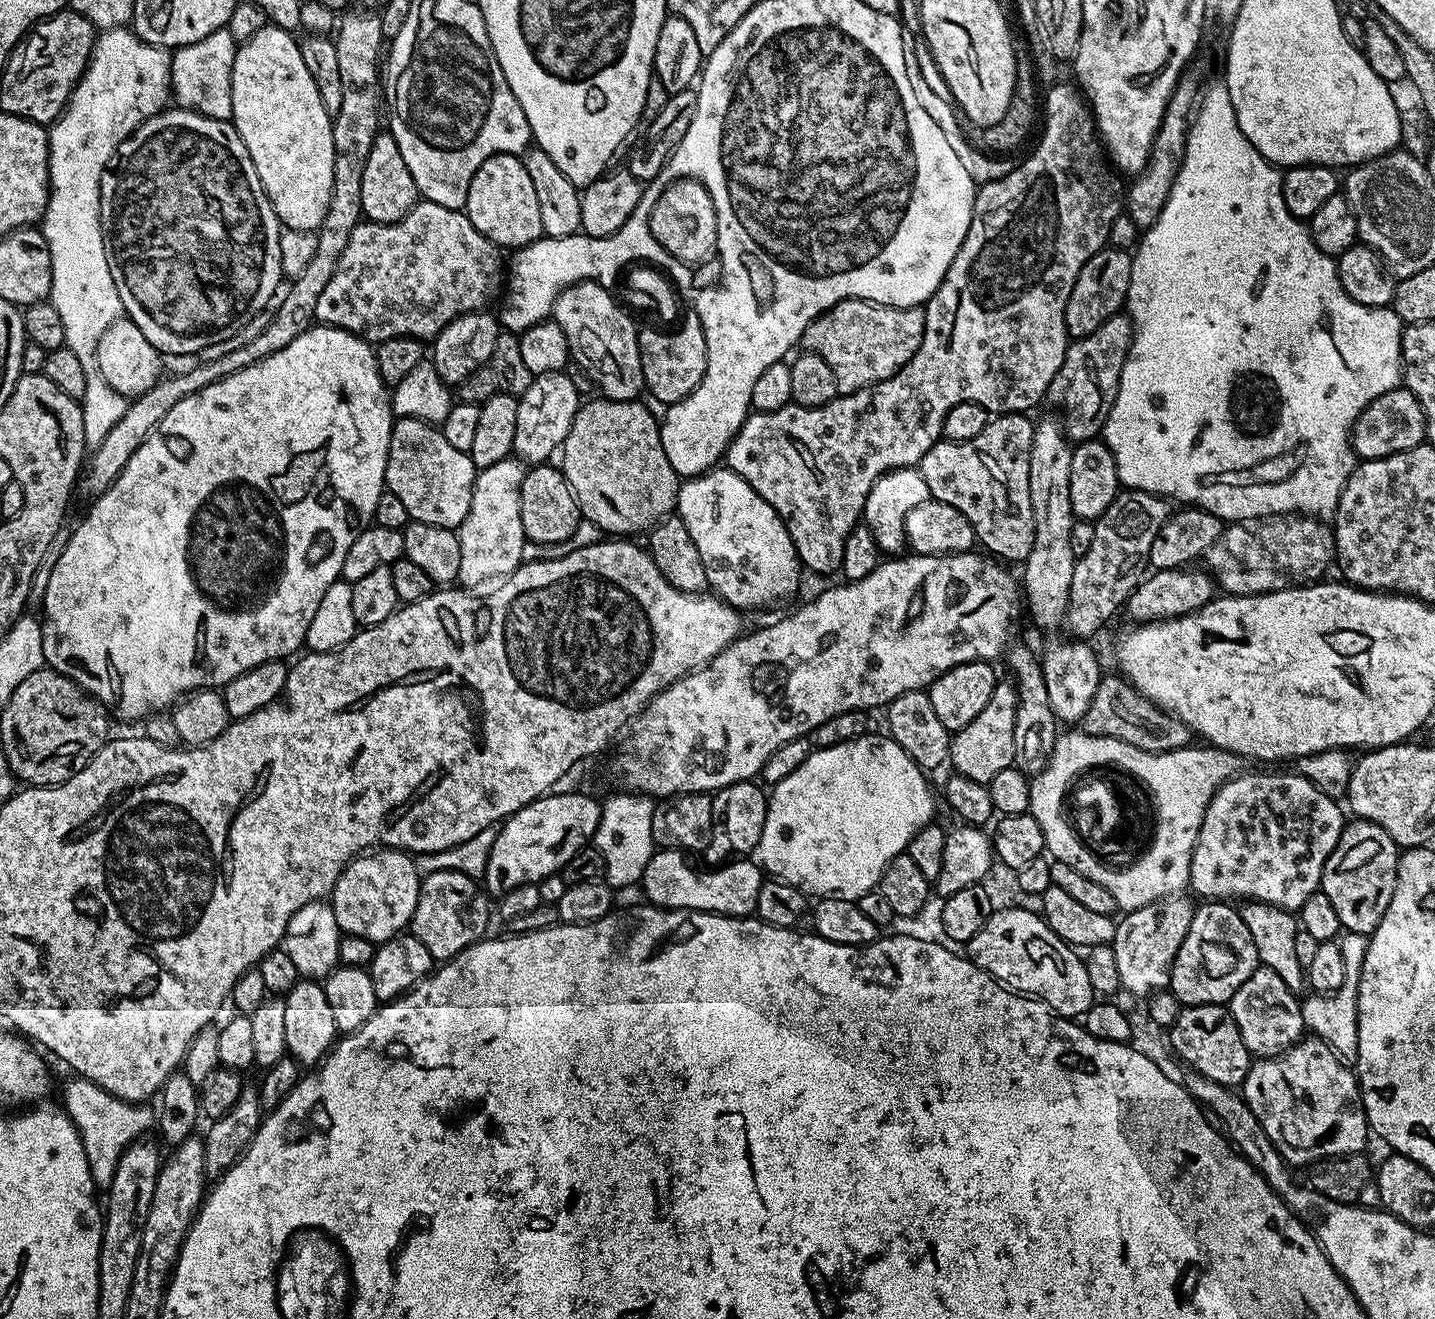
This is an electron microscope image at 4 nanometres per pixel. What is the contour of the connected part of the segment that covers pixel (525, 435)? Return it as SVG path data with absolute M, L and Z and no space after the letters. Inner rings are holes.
M551 372L545 376L537 376L532 381L530 390L526 390L523 396L519 397L520 405L518 406L518 427L514 433L513 453L525 465L535 466L551 461L552 455L557 455L558 449L563 445L564 439L570 434L570 426L576 417L576 411L579 410L582 397L575 388L575 382L571 375L564 372Z

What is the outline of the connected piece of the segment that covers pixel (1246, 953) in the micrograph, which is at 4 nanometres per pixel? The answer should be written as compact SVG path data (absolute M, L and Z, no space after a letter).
M1204 902L1195 909L1192 921L1186 930L1186 938L1182 938L1182 946L1178 946L1178 954L1172 963L1170 991L1180 1000L1181 1005L1189 1004L1222 1004L1227 1005L1232 995L1254 974L1258 967L1254 938L1250 938L1250 930L1246 930L1246 922L1242 922L1239 911L1231 908L1228 902Z

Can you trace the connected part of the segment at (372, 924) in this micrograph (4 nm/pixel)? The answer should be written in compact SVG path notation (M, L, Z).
M372 850L357 855L342 870L330 893L341 933L366 938L377 946L401 935L411 925L414 906L418 906L421 879L415 859L403 850Z

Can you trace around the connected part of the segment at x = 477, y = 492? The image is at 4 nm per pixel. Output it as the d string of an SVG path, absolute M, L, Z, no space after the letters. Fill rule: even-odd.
M516 458L494 462L489 468L477 471L470 510L458 529L462 546L462 559L458 565L458 584L461 589L476 590L479 584L487 580L507 578L525 559L526 537L522 530L520 501L520 487L525 471L525 465Z

